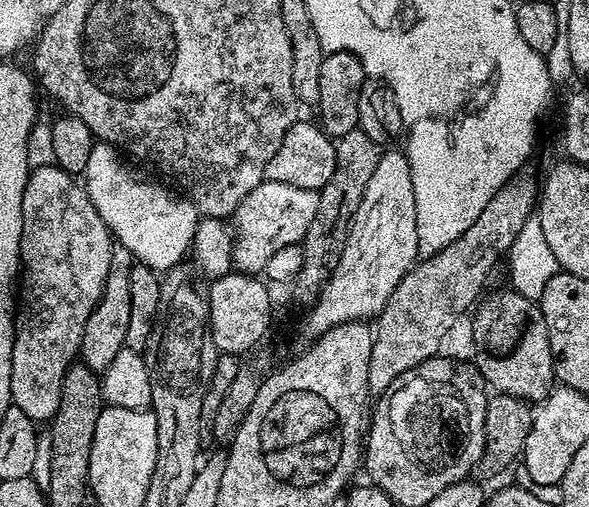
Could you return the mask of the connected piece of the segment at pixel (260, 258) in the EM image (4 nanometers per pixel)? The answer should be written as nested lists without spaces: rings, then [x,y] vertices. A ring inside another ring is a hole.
[[[268,181],[251,189],[251,193],[247,193],[247,197],[243,197],[243,201],[234,209],[231,216],[234,268],[246,275],[257,275],[264,272],[267,260],[279,249],[285,248],[286,245],[300,244],[311,221],[315,218],[315,209],[319,209],[319,197],[317,192],[311,189],[295,189],[295,185],[283,185]]]

